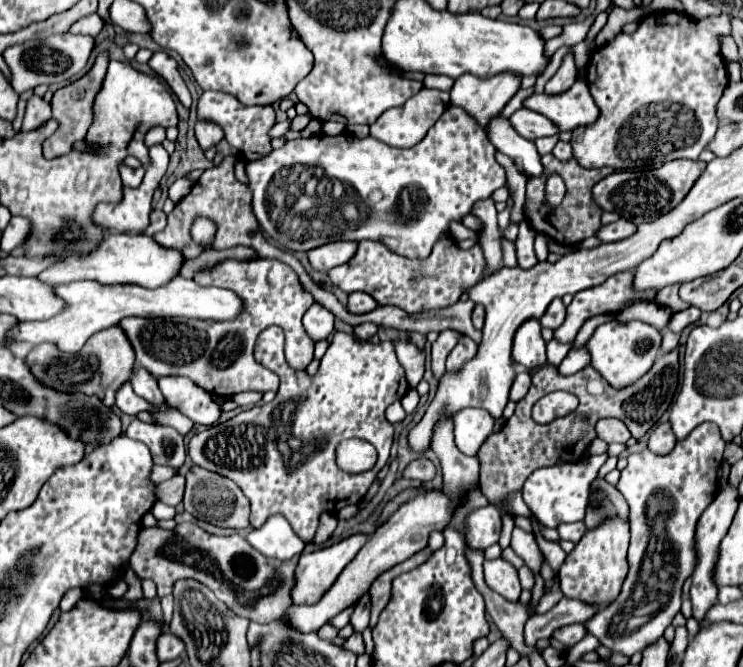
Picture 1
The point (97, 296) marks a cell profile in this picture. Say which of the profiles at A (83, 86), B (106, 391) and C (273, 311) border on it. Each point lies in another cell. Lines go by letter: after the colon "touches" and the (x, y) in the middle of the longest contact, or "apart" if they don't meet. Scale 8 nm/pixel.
A: apart
B: touches (77, 350)
C: touches (207, 319)

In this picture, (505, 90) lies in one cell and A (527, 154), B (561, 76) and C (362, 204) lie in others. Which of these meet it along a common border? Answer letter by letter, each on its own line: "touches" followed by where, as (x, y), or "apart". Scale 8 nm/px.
A: touches (490, 121)
B: apart
C: touches (469, 115)

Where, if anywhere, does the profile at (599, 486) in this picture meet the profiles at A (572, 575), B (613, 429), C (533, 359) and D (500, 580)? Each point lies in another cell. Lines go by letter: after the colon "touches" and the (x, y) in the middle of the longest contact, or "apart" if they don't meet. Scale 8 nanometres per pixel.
A: touches (606, 521)
B: apart
C: apart
D: apart

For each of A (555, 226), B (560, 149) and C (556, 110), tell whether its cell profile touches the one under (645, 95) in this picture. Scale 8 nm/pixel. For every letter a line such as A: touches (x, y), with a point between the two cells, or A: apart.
A: touches (592, 168)
B: touches (571, 149)
C: touches (595, 103)

